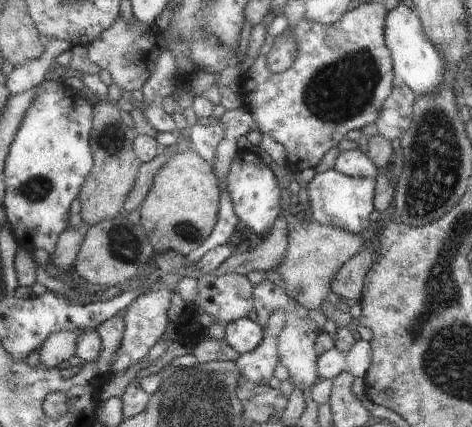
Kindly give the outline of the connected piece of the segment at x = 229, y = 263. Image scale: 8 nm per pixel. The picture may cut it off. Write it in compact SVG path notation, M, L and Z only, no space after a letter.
M279 213L269 234L262 239L261 244L253 245L245 254L233 253L222 265L219 265L211 274L223 276L237 273L245 275L252 270L278 270L284 261L288 245L288 222L286 217Z

